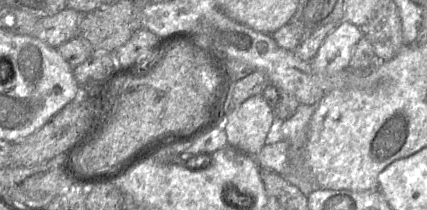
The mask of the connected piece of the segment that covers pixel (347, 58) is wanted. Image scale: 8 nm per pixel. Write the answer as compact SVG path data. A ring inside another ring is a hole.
M344 20L321 44L311 61L313 70L331 75L349 68L353 50L363 36L360 27Z

